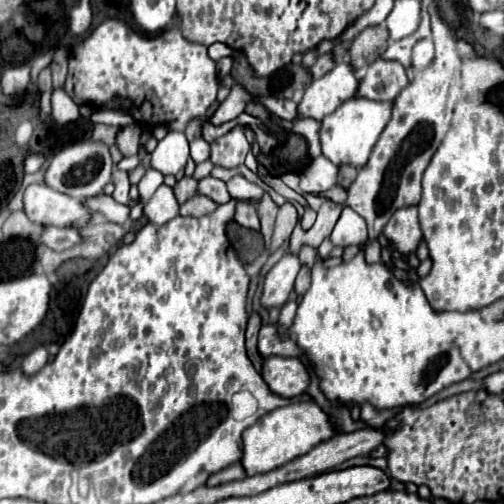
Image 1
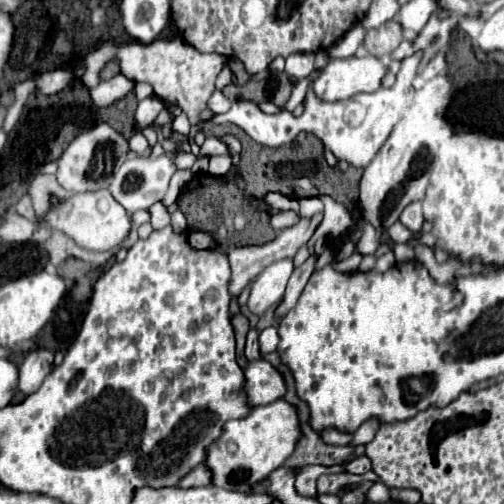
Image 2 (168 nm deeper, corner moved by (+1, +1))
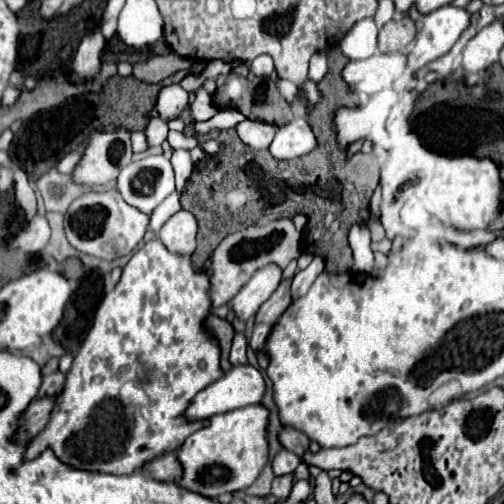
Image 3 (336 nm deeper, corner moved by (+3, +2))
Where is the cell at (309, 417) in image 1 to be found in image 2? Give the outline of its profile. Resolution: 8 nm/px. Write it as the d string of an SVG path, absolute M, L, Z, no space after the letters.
M275 400L267 406L255 406L245 418L227 420L219 440L207 446L205 466L211 472L211 484L227 490L247 492L249 486L267 478L293 454L299 436L301 432L297 426L295 406L287 404L285 400Z

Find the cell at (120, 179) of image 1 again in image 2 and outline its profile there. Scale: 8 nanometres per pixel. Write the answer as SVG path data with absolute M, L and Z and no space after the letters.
M137 156L133 160L127 160L119 172L115 174L115 180L111 182L111 194L113 198L129 212L133 214L135 210L143 210L143 208L149 208L153 206L155 202L163 200L165 192L167 192L167 186L169 186L169 180L171 176L175 174L175 166L171 162L169 156L157 156L157 158L147 158L147 156Z

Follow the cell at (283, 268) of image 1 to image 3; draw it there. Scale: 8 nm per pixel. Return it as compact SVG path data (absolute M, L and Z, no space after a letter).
M265 265L261 267L247 283L245 287L241 287L241 291L233 297L231 307L235 311L235 315L243 321L247 321L249 317L253 317L259 307L273 295L273 291L279 287L283 277L281 267L277 265Z

